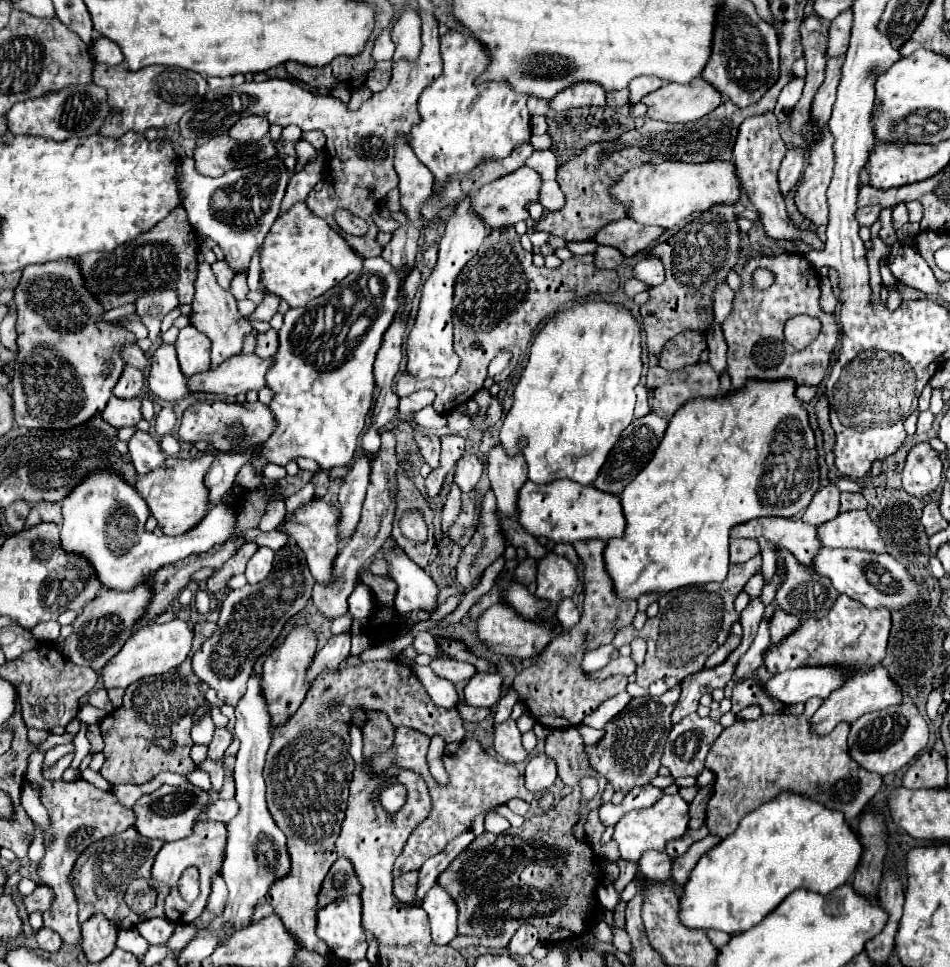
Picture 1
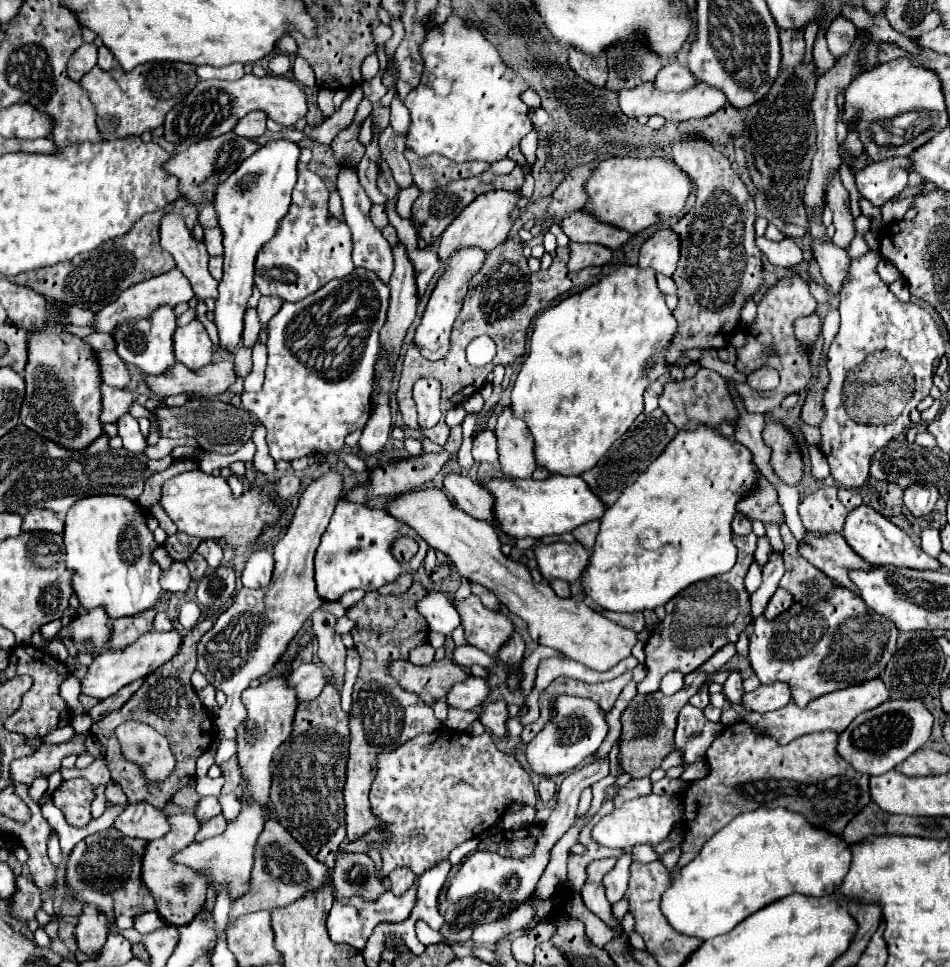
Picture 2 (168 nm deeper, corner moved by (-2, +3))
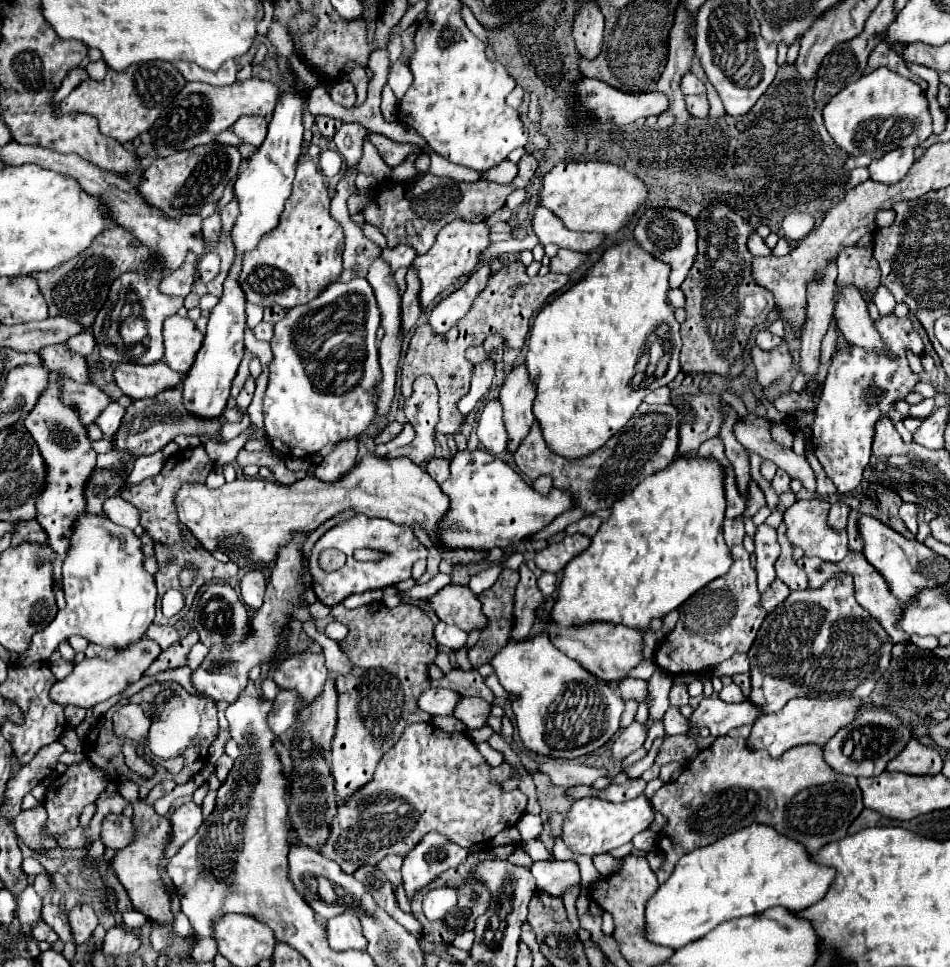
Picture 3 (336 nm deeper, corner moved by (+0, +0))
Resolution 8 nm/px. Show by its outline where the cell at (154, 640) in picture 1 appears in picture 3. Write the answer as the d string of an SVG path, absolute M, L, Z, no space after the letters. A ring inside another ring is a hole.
M142 637L138 643L130 645L124 651L118 651L112 659L104 661L104 659L84 659L82 663L74 665L74 671L62 679L56 681L50 689L50 699L62 707L66 705L74 705L74 707L84 707L84 709L92 709L96 703L102 703L106 699L110 699L112 695L122 693L130 683L138 681L142 677L142 673L150 667L150 663L160 655L160 647L158 643L150 641L148 637Z

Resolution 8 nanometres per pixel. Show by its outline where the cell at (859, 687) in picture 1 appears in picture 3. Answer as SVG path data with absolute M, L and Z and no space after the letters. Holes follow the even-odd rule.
M792 699L786 703L786 707L778 713L762 715L756 719L748 749L766 749L774 759L778 759L782 753L796 745L806 745L806 743L816 743L824 745L826 739L830 739L838 729L846 727L860 711L862 701L858 699Z

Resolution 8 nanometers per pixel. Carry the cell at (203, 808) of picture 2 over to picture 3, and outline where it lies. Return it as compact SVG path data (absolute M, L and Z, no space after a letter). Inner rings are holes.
M194 801L182 803L172 815L170 815L170 841L166 845L164 851L164 859L170 859L172 855L176 855L178 847L182 847L198 829L198 825L202 823L202 807L198 807Z

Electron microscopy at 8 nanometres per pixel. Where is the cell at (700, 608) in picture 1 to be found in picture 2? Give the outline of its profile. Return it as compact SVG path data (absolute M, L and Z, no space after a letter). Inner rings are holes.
M756 534L734 536L734 544L738 548L738 562L734 564L734 568L728 574L690 584L666 604L666 618L658 626L660 628L658 646L656 646L656 628L652 630L646 642L646 678L638 684L640 694L656 692L660 688L662 676L668 672L674 670L682 674L694 672L724 644L738 640L738 634L744 630L744 626L750 624L750 598L744 588L744 576L750 564L754 562L756 540L758 540Z

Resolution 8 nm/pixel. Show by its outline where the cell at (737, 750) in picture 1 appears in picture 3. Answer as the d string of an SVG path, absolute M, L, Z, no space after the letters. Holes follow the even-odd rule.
M728 735L718 737L710 749L700 751L698 757L692 759L684 767L684 771L680 773L680 777L676 781L668 781L656 791L656 795L652 797L650 803L668 821L664 825L664 829L658 833L658 847L664 855L662 867L656 871L660 883L664 883L670 877L676 861L684 853L710 845L710 843L722 839L724 835L730 835L742 827L748 827L750 823L770 825L776 831L780 831L782 835L802 843L804 849L814 855L826 843L846 837L850 823L864 809L862 791L860 791L856 779L838 775L834 769L830 769L822 757L822 747L798 745L794 749L786 751L780 759L772 759L768 755L768 751L750 751L746 747L744 739L734 739Z

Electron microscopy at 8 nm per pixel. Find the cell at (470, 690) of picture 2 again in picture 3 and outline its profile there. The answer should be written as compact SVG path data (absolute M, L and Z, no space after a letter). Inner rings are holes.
M430 687L418 697L418 709L426 711L430 715L452 715L456 703L458 703L458 693L450 689L438 689Z

